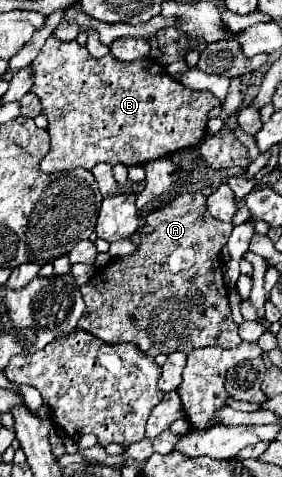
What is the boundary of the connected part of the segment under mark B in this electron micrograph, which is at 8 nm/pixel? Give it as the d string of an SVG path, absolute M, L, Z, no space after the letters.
M52 35L34 59L32 67L34 85L30 91L40 97L42 113L48 117L50 133L50 151L44 161L40 161L40 171L44 173L66 171L74 167L90 171L96 163L142 165L172 155L178 149L194 147L206 135L208 111L222 105L222 101L212 93L192 91L172 79L154 59L122 63L110 53L102 59L92 59L86 47L80 47L76 41L56 41Z

